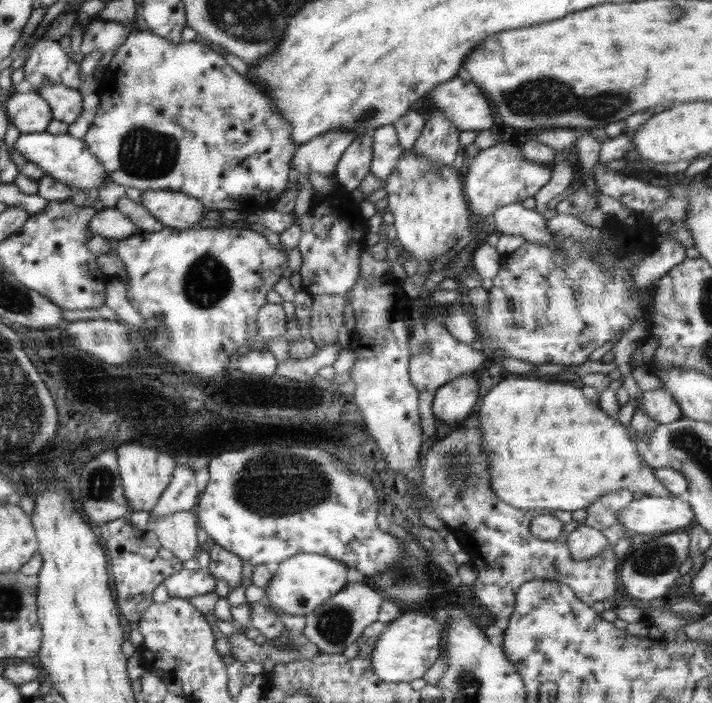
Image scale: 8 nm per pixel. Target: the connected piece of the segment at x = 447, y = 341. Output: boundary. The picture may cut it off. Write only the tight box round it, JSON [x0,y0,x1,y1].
[409,320,491,392]

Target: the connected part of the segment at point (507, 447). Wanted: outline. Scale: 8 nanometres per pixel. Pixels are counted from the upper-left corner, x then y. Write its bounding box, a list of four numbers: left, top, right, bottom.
[476,378,673,511]

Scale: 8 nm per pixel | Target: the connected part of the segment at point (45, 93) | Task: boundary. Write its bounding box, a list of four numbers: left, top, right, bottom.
[36,84,83,125]

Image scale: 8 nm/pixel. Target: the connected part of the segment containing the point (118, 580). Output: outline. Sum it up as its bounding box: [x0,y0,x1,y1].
[99,515,183,625]

